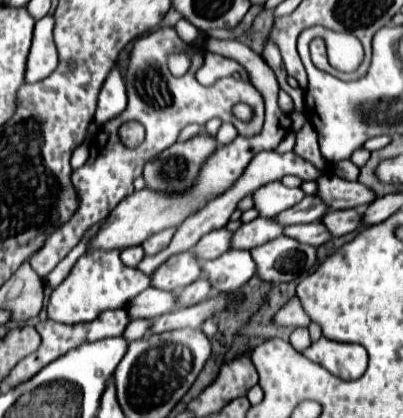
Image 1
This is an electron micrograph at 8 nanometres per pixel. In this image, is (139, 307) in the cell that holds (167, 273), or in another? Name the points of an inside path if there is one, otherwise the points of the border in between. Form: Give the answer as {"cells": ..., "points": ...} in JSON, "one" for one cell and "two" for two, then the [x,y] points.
{"cells":"two","points":[[152,286],[156,287],[157,289],[164,289],[165,291],[176,291],[177,293]]}

